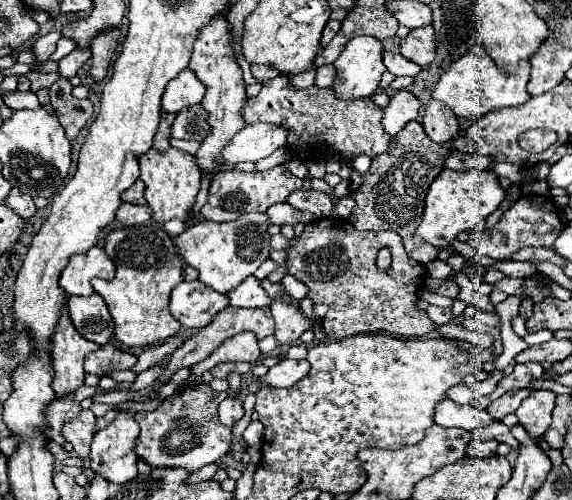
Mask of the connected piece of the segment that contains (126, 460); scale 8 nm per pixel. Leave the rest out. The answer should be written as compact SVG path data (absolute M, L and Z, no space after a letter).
M120 411L108 427L100 429L92 439L92 461L90 461L90 465L92 465L94 473L100 473L102 477L106 477L108 481L114 481L114 483L132 481L138 475L138 469L136 469L138 455L134 453L138 429L140 429L140 425L134 421L132 411Z

